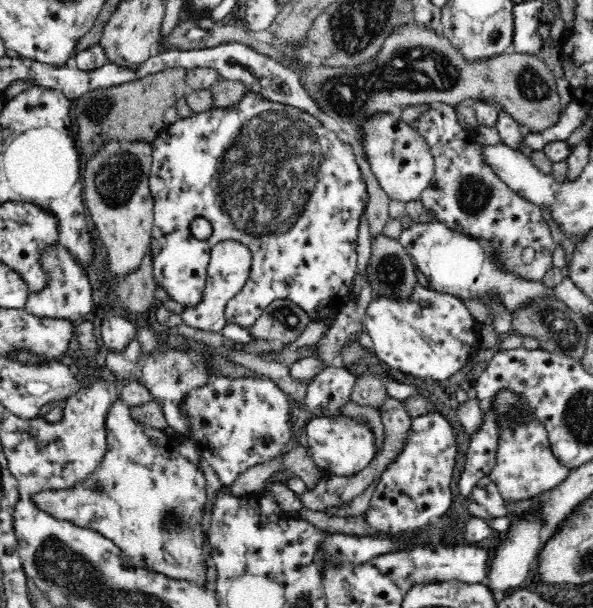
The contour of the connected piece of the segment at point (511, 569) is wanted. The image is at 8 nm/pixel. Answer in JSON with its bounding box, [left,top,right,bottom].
[490,518,543,592]

